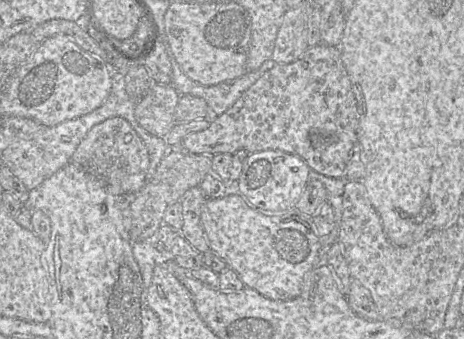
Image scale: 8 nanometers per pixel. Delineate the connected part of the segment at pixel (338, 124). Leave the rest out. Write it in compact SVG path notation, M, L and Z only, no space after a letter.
M320 43L309 47L296 61L276 64L267 70L231 108L216 116L208 128L186 136L182 146L192 154L208 156L238 151L255 153L278 150L301 158L312 171L328 177L343 178L350 152L358 144L358 123L357 102L340 50Z

